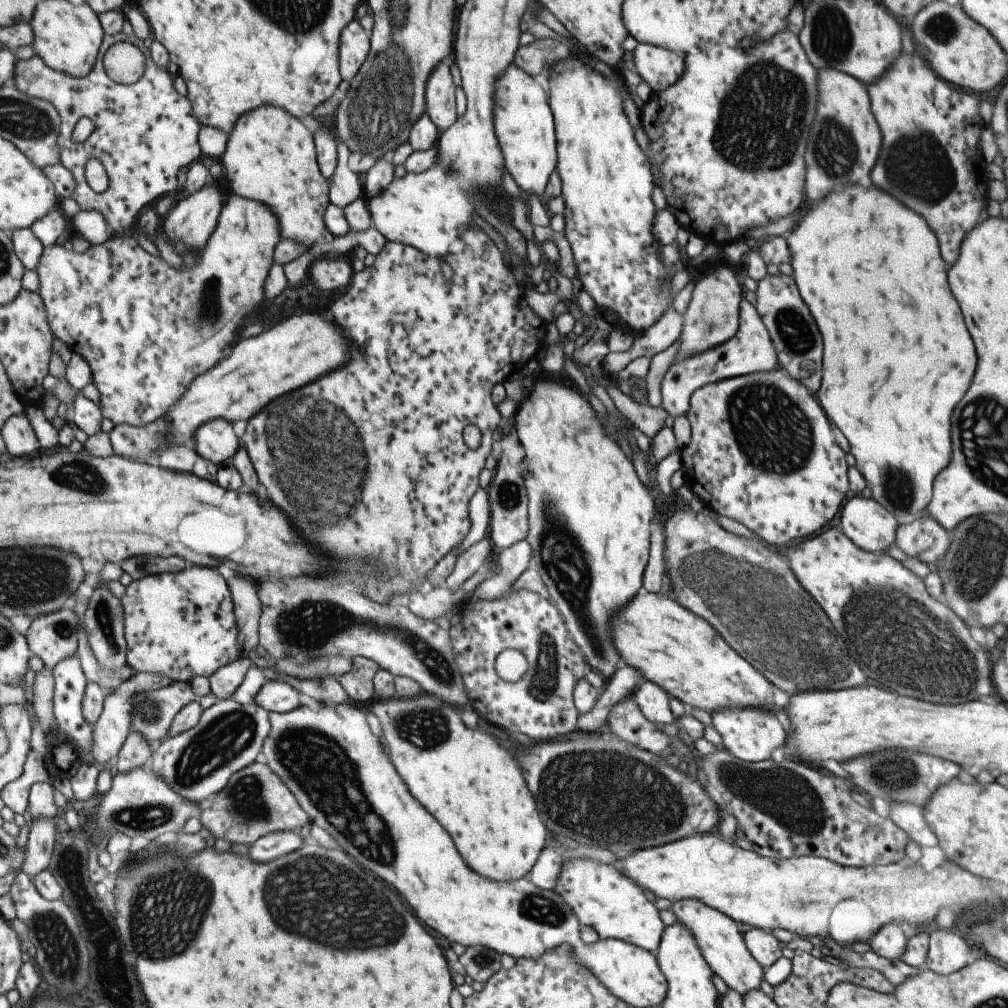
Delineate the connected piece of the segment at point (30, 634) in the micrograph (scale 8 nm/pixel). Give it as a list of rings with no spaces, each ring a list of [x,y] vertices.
[[[59,609],[34,617],[25,634],[31,655],[38,656],[43,666],[52,672],[53,667],[63,658],[75,656],[77,648],[77,614],[71,610]]]

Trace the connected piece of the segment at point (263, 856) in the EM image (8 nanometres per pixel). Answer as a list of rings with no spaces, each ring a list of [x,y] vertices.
[[[299,829],[269,832],[251,844],[246,856],[253,862],[269,862],[301,848],[304,843],[305,840],[299,836]]]

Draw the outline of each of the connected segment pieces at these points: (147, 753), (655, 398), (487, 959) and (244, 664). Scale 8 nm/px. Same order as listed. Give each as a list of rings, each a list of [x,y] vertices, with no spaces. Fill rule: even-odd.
[[[137,730],[130,732],[129,736],[125,738],[121,750],[117,752],[116,758],[112,763],[112,772],[116,774],[125,774],[133,768],[147,765],[147,760],[150,758],[154,749]]]
[[[679,336],[675,342],[665,348],[663,352],[657,352],[655,356],[650,358],[648,371],[645,375],[645,389],[647,391],[647,404],[652,407],[660,407],[660,381],[669,365],[673,362],[678,354],[677,344],[679,344]]]
[[[467,946],[458,961],[463,966],[467,975],[475,982],[485,982],[489,976],[501,968],[500,955],[495,950],[485,946]]]
[[[237,658],[233,662],[217,668],[210,679],[209,694],[212,694],[215,700],[225,700],[225,698],[231,697],[237,686],[241,684],[243,676],[251,664],[249,658]]]

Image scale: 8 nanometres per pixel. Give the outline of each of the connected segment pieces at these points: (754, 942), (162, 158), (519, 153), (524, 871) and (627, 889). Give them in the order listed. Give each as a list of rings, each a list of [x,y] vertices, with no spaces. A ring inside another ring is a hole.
[[[751,928],[742,937],[747,952],[761,968],[767,969],[781,956],[780,941],[770,931]]]
[[[133,33],[104,34],[95,64],[83,77],[51,70],[35,54],[25,60],[16,60],[12,79],[15,88],[31,98],[49,102],[59,115],[56,140],[59,164],[67,167],[75,180],[69,198],[76,202],[81,212],[97,210],[113,237],[122,236],[135,222],[139,210],[151,204],[155,198],[179,190],[177,172],[203,157],[197,144],[200,124],[191,114],[187,97],[175,90],[172,80],[166,69],[151,62],[149,49]],[[119,41],[133,44],[145,56],[143,76],[133,84],[115,84],[103,72],[102,56],[105,50]],[[79,118],[91,120],[94,129],[85,141],[75,143],[71,141],[71,129]],[[90,157],[100,162],[107,175],[107,187],[101,194],[93,192],[83,176],[84,165]]]
[[[511,65],[497,78],[493,90],[493,134],[501,150],[504,167],[515,184],[525,194],[535,194],[545,206],[545,184],[549,174],[555,170],[555,136],[553,136],[553,116],[547,106],[545,90],[532,76],[527,76],[519,68]]]
[[[421,692],[411,698],[381,698],[373,701],[369,709],[379,722],[385,750],[389,752],[389,760],[395,766],[399,778],[405,782],[409,794],[427,812],[431,812],[439,824],[443,824],[465,864],[475,874],[492,881],[512,881],[527,877],[549,833],[539,820],[533,798],[525,788],[517,764],[511,758],[513,746],[509,744],[509,739],[503,742],[503,746],[497,744],[493,738],[496,732],[484,725],[479,728],[487,732],[467,730],[461,724],[457,710],[449,706],[433,694]]]
[[[569,860],[563,864],[553,892],[561,895],[561,902],[573,910],[579,926],[593,928],[599,940],[622,940],[629,944],[634,944],[650,953],[655,953],[664,926],[659,918],[659,911],[651,902],[650,896],[646,894],[636,883],[631,881],[625,874],[621,874],[612,865],[595,862],[595,860]]]

